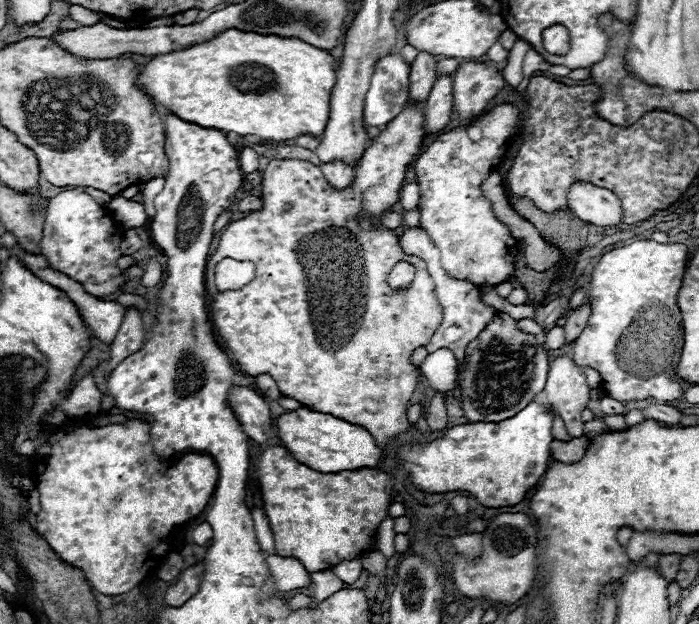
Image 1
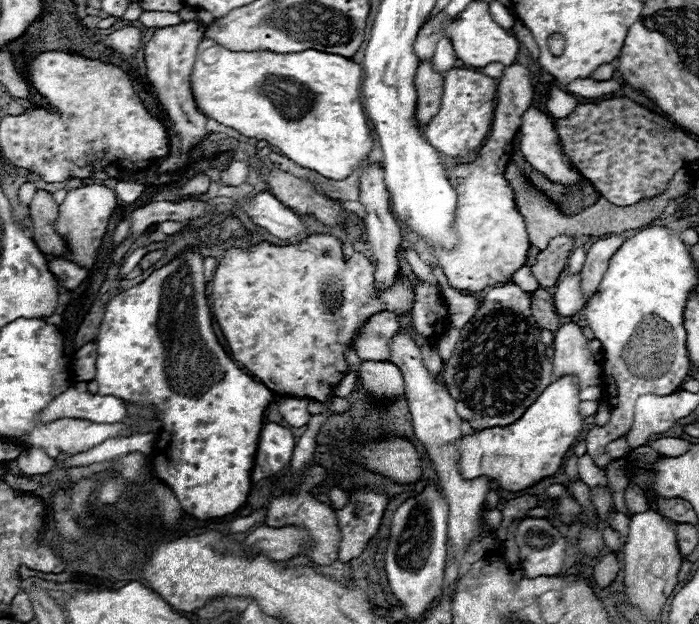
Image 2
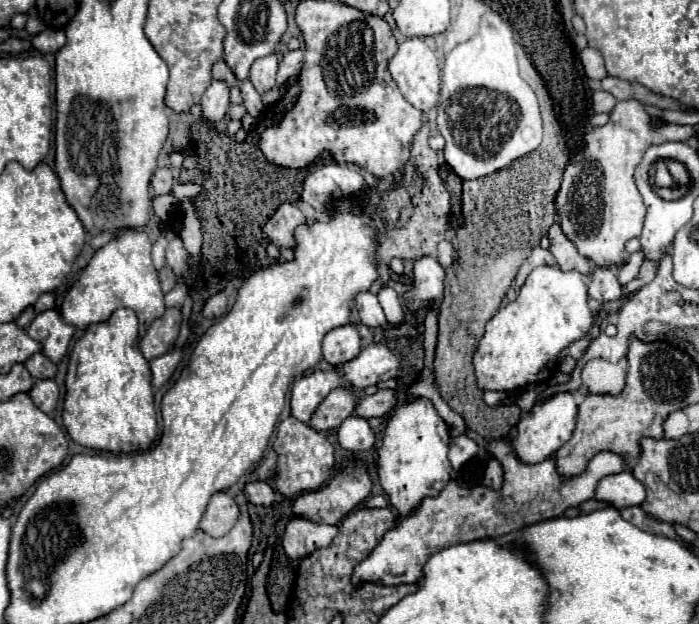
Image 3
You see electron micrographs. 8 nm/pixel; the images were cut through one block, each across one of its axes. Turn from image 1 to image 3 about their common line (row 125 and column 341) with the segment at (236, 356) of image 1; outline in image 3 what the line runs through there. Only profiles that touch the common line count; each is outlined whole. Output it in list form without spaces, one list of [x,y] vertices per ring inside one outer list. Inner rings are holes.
[[[336,388],[332,390],[324,402],[316,408],[316,412],[312,414],[310,426],[318,432],[326,432],[326,430],[334,430],[338,428],[348,416],[352,416],[354,412],[354,396],[348,388]]]

